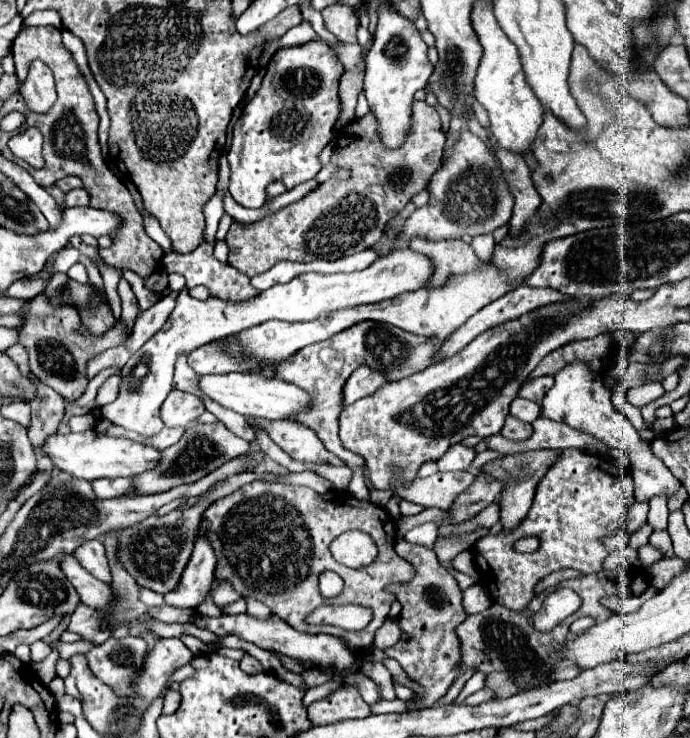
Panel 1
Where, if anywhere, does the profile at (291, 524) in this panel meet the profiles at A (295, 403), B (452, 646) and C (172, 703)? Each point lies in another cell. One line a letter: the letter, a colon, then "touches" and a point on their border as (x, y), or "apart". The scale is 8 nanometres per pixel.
A: apart
B: touches (402, 581)
C: apart

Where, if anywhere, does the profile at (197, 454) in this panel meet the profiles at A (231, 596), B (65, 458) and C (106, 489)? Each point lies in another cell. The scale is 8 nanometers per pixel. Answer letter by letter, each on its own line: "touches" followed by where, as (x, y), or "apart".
A: apart
B: touches (150, 467)
C: touches (132, 486)

